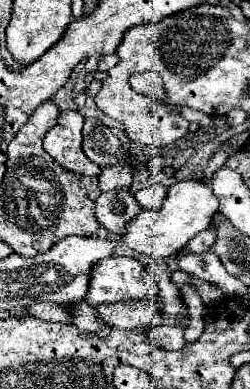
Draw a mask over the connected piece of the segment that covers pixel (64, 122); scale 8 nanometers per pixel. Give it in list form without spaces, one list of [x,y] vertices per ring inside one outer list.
[[[76,109],[60,111],[56,127],[52,127],[44,137],[44,149],[48,155],[60,163],[64,169],[74,171],[78,175],[100,175],[100,167],[96,167],[82,153],[82,123],[84,117]]]

